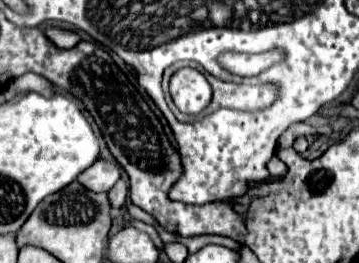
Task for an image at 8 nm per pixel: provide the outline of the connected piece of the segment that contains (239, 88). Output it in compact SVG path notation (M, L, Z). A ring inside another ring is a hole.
M207 77L207 79L209 79L209 85L213 87L213 101L201 113L201 117L209 115L221 107L237 109L237 111L265 109L279 97L279 89L273 83L239 85L239 83L225 83L217 77Z

